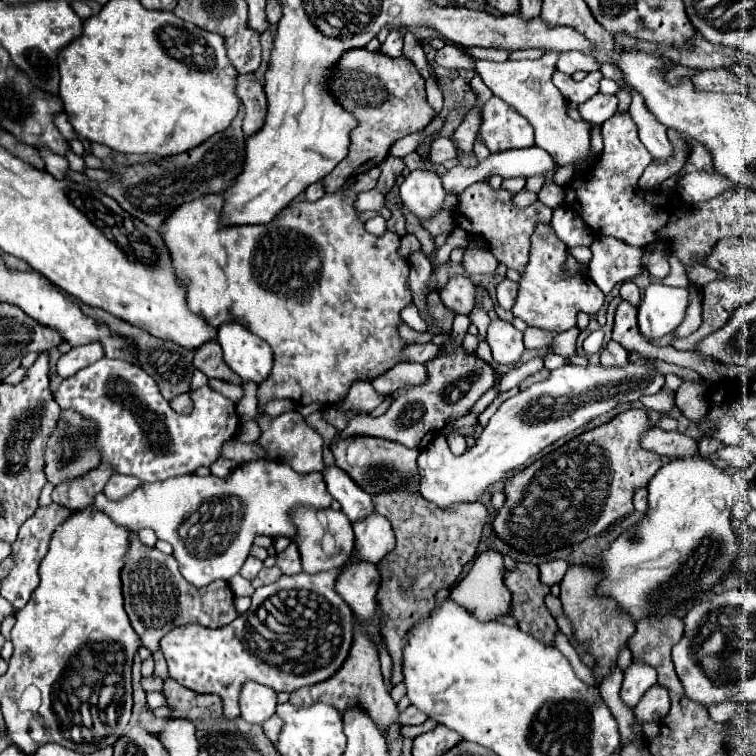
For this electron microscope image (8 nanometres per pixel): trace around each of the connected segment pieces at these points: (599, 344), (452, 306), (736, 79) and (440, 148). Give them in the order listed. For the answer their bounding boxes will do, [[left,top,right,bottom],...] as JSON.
[[583,330,604,355],[440,276,474,314],[692,68,746,94],[432,136,458,164]]

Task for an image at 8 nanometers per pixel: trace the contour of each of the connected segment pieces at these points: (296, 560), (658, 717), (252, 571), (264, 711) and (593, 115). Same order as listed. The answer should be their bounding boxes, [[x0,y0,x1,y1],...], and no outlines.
[[276,542,302,576],[634,684,670,724],[240,554,262,580],[240,682,276,724],[578,94,618,126]]

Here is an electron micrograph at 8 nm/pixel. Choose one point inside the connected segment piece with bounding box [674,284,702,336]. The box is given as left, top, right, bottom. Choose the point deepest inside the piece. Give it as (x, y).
(693, 319)

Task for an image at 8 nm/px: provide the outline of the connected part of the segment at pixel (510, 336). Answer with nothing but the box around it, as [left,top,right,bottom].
[486,318,524,364]

